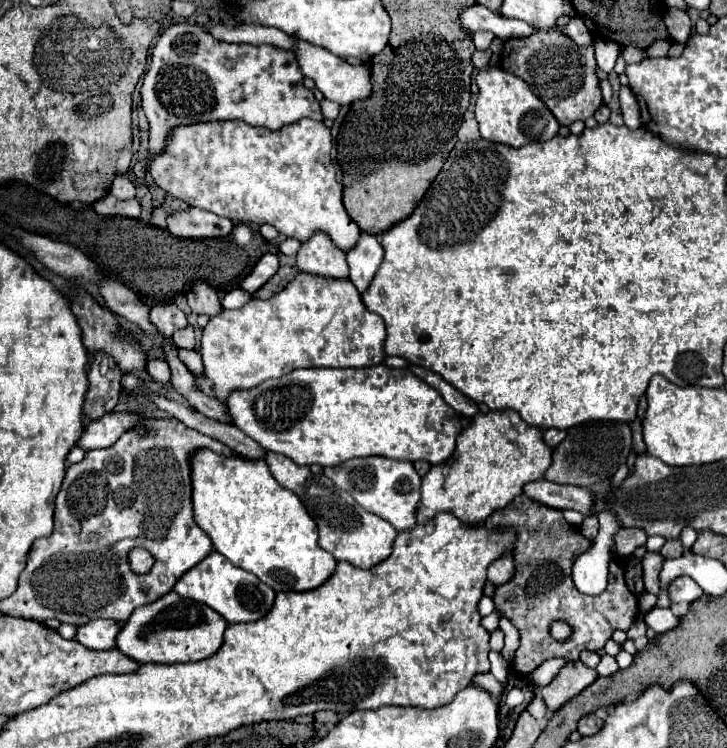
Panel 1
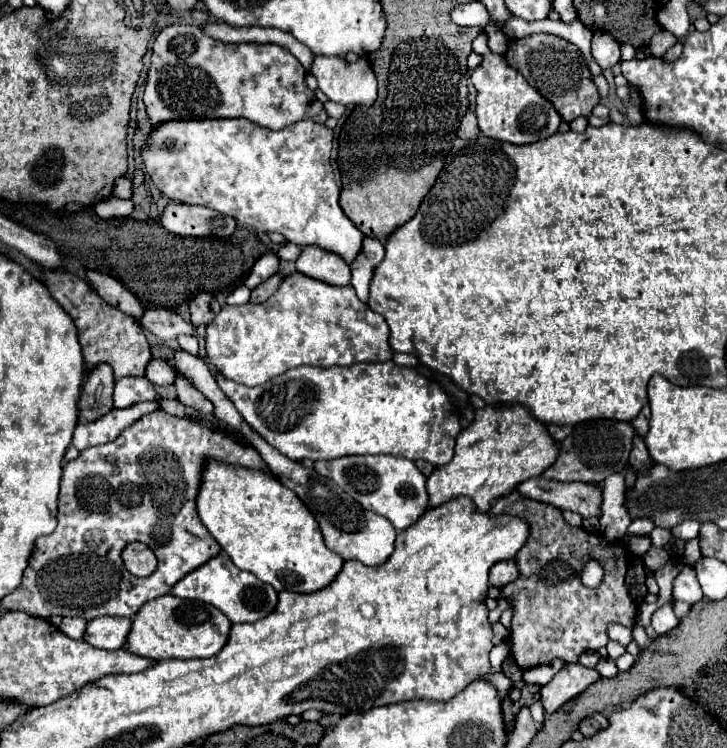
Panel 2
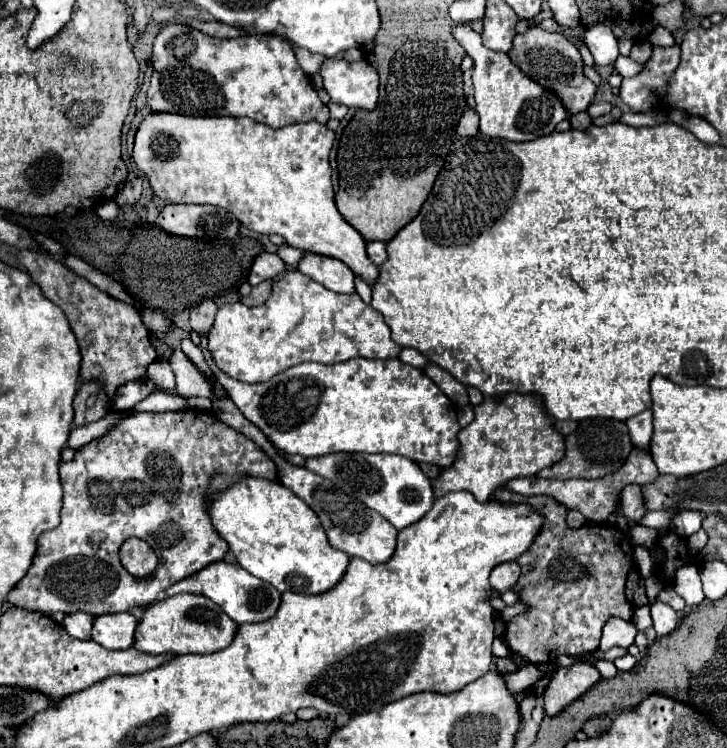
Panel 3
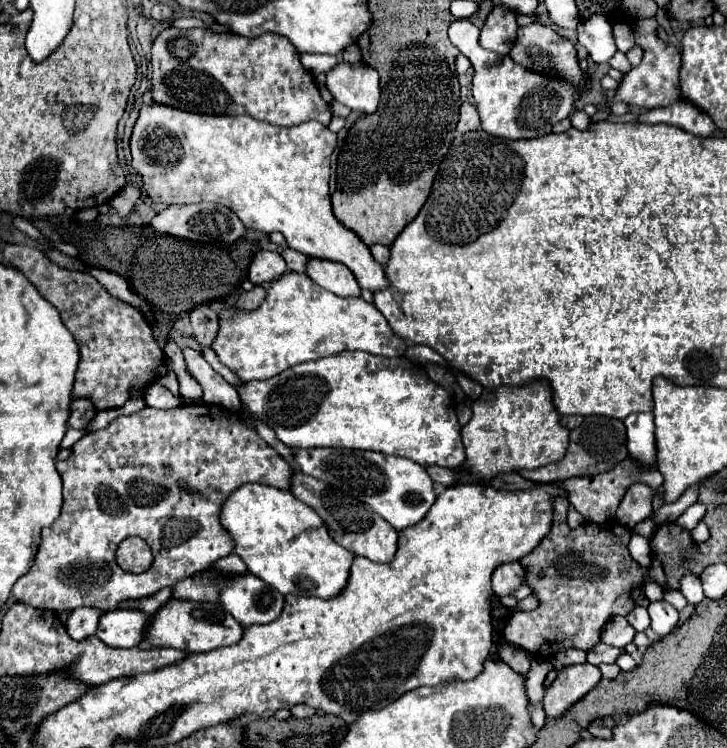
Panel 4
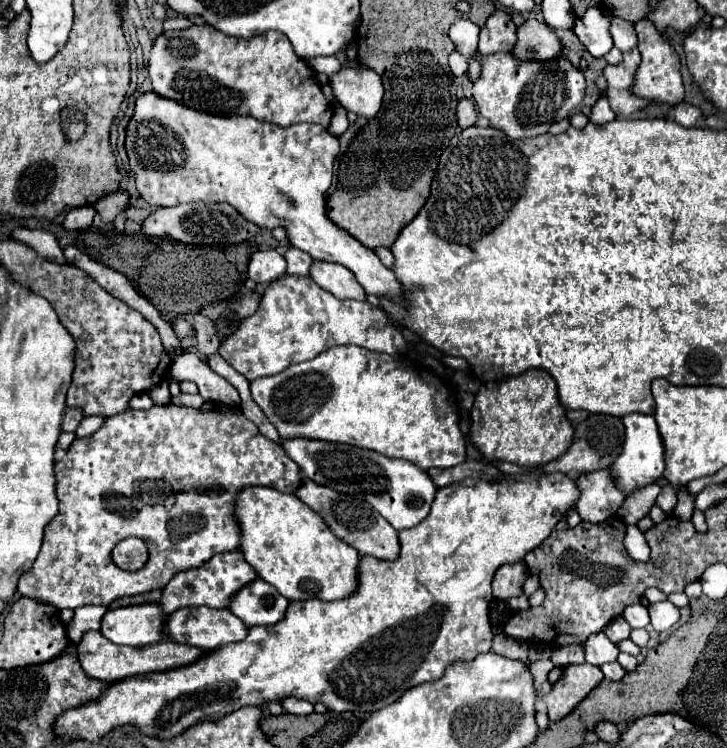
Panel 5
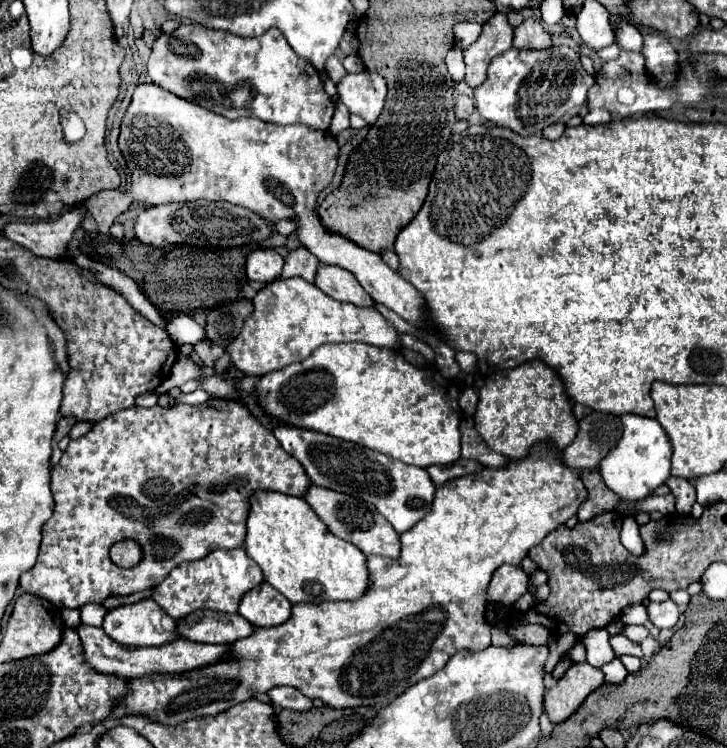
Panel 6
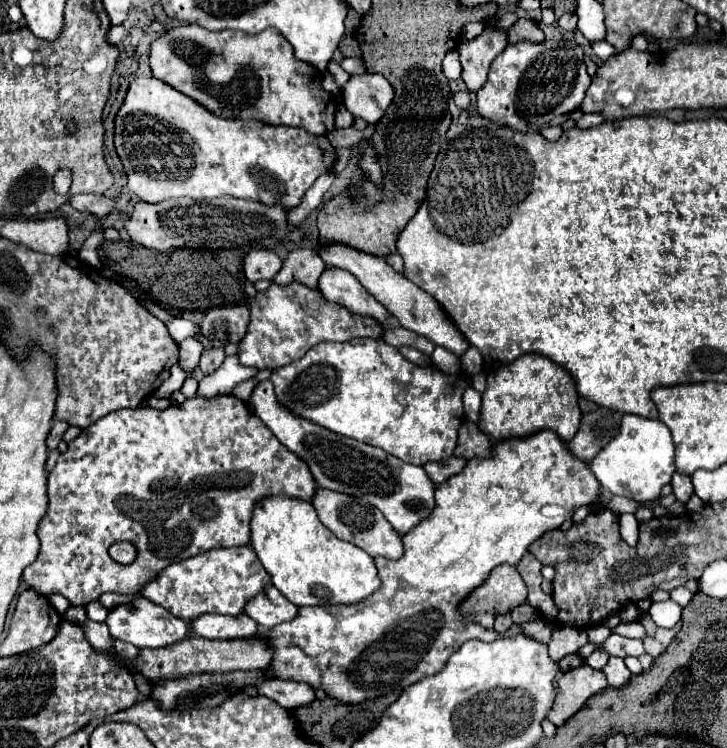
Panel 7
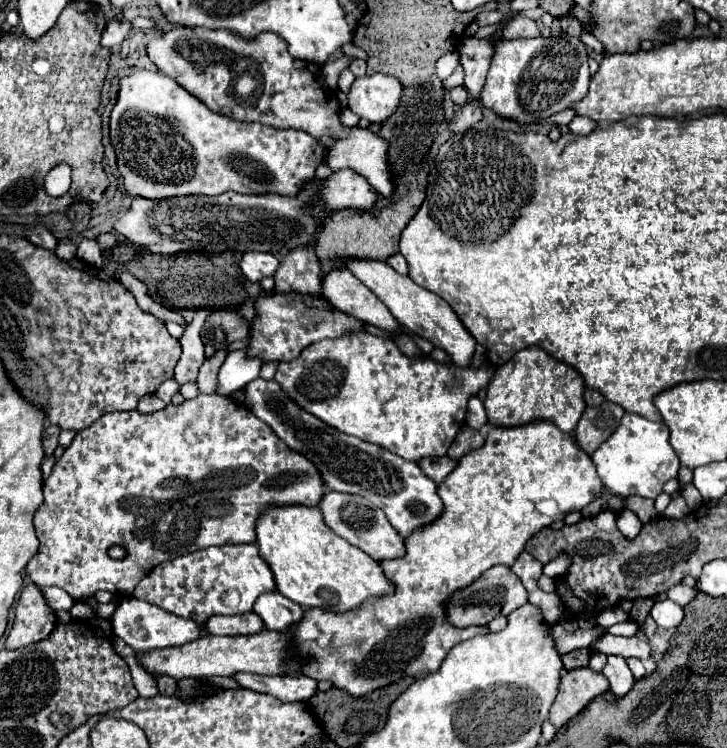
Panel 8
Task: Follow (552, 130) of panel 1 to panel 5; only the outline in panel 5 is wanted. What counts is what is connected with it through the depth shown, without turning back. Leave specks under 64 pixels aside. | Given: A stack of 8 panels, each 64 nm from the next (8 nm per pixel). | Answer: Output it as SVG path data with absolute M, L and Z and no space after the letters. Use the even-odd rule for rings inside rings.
M456 20L452 26L450 26L450 40L454 42L456 50L470 58L472 54L476 54L476 46L478 46L478 32L480 28L470 22L470 20ZM510 52L504 54L492 54L484 58L482 62L482 74L474 82L472 94L478 112L490 120L494 128L500 128L506 132L508 138L534 138L540 134L546 134L548 128L554 122L564 120L584 98L586 92L586 78L580 68L576 68L566 56L560 56L560 60L542 64L542 62L528 62L528 60L516 60Z

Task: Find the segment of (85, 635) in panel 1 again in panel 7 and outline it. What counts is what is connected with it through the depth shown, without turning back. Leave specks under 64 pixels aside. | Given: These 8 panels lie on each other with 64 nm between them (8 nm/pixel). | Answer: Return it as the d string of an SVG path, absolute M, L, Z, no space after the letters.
M136 598L132 602L112 608L106 618L106 624L110 628L112 638L130 642L140 650L142 648L164 648L164 646L170 646L174 642L188 638L188 634L190 634L190 622L184 622L184 620L172 616L168 610L160 608L158 604L152 604L146 598Z

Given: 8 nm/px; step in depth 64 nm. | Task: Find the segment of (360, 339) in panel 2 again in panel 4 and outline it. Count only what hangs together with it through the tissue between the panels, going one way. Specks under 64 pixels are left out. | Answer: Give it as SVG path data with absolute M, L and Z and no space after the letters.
M286 272L276 278L258 310L220 312L220 330L212 344L220 362L238 374L242 382L268 380L286 368L332 356L344 350L364 350L376 356L402 356L404 340L392 332L382 312L362 298L336 298L306 274Z

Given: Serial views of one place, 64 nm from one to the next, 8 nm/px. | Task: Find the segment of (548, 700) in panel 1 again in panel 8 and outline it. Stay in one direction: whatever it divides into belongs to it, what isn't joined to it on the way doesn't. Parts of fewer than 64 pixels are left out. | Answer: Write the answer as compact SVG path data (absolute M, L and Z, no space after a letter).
M576 668L562 676L558 696L550 710L550 722L562 728L568 720L580 714L596 696L608 690L608 680L604 674L592 672L590 668Z

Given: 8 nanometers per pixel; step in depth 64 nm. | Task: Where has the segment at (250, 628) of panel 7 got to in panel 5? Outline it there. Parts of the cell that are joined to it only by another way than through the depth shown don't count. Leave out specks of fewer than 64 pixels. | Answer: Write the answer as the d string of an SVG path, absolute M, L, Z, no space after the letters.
M196 606L196 608L184 608L166 618L166 638L180 642L180 644L216 650L230 642L244 640L246 636L248 636L248 626L238 616L232 616L232 612L228 612L226 608L216 610L216 608L208 608L208 606Z

